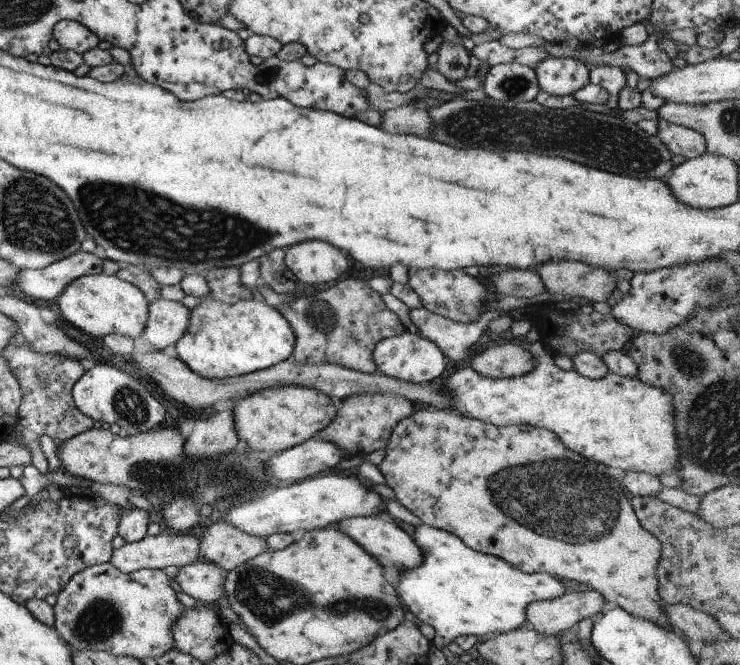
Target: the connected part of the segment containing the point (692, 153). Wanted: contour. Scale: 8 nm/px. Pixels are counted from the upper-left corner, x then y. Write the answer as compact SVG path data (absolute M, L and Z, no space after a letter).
M659 119L657 135L673 155L680 154L687 160L707 152L705 136L697 130Z

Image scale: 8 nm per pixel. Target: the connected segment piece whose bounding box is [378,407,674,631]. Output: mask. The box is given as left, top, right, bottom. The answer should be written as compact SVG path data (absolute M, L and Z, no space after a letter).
M417 407L414 413L401 420L393 428L385 450L386 456L378 469L386 478L386 484L394 491L398 502L408 508L412 514L418 516L424 525L448 531L456 535L473 551L497 556L522 572L542 571L556 578L568 578L574 582L581 582L585 586L601 592L606 600L618 604L618 607L623 608L628 614L649 620L669 631L674 630L665 617L664 602L659 593L657 568L661 557L661 542L640 524L630 502L629 494L624 486L610 475L609 468L589 461L572 449L565 447L556 433L548 429L522 425L497 427L469 416L463 416L458 412L443 411L442 409L430 412L426 407Z

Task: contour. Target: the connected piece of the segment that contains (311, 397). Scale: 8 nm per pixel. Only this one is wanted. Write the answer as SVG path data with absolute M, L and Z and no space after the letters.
M281 386L247 395L231 402L240 443L255 452L276 452L294 448L326 428L337 415L337 401L316 389Z

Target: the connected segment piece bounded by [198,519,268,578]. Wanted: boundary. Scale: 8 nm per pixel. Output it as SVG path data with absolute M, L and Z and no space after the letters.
M224 519L216 520L206 530L204 537L200 539L201 544L199 546L198 561L217 564L223 570L225 578L227 572L230 572L233 568L268 550L267 540L264 537L241 531L238 527L235 527Z

